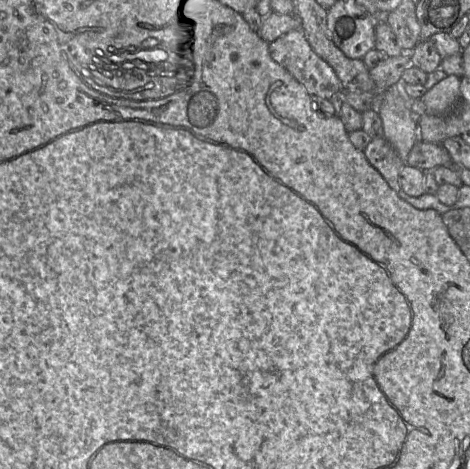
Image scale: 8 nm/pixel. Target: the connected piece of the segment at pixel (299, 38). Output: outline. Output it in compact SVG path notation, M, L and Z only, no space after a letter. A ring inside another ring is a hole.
M293 29L273 42L270 42L269 52L272 59L284 67L301 83L310 96L330 99L334 95L342 93L343 87L340 79L332 67L315 53L302 29Z

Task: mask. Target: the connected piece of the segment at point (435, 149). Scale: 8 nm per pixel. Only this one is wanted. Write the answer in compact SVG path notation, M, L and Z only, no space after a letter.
M418 140L412 147L405 164L417 167L423 172L432 172L440 166L450 166L452 163L448 152L439 143Z

